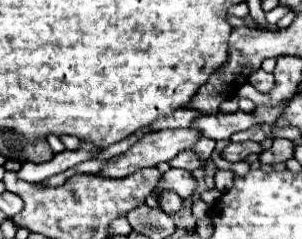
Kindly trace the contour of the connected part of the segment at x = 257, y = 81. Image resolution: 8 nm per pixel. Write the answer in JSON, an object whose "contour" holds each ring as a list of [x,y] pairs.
{"contour":[[[256,70],[248,76],[248,82],[258,90],[258,92],[270,92],[274,88],[274,76],[264,72],[264,70]]]}

